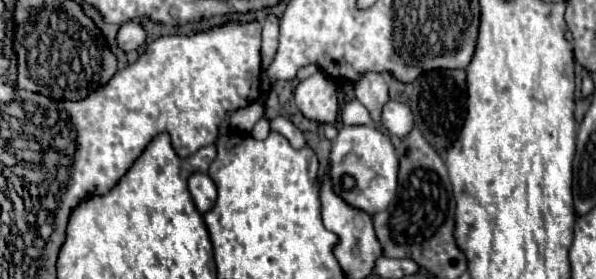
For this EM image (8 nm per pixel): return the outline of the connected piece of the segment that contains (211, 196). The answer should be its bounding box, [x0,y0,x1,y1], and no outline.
[189,174,217,214]

